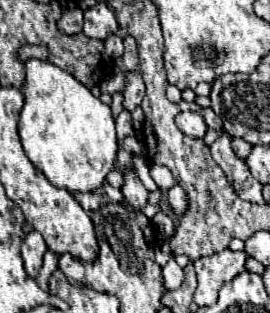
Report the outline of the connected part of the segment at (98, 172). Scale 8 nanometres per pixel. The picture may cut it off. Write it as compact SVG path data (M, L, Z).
M28 59L24 71L24 107L18 119L24 153L52 185L80 193L94 191L112 171L118 151L110 107L50 61Z

